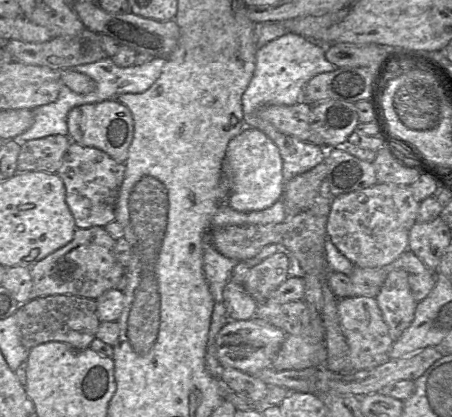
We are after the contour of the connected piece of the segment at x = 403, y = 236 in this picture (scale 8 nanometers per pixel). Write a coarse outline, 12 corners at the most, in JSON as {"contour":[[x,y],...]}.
{"contour":[[377,183],[335,196],[327,238],[362,268],[408,249],[419,203]]}

